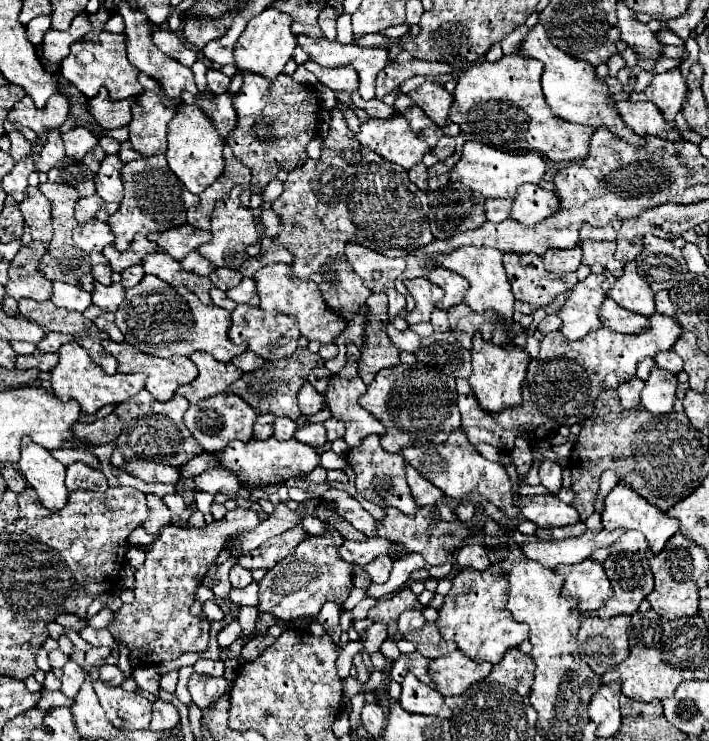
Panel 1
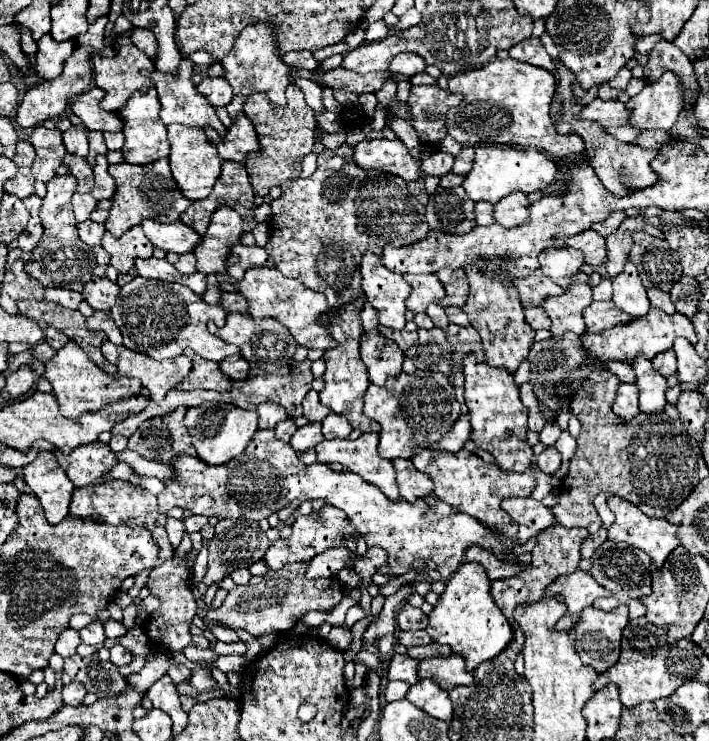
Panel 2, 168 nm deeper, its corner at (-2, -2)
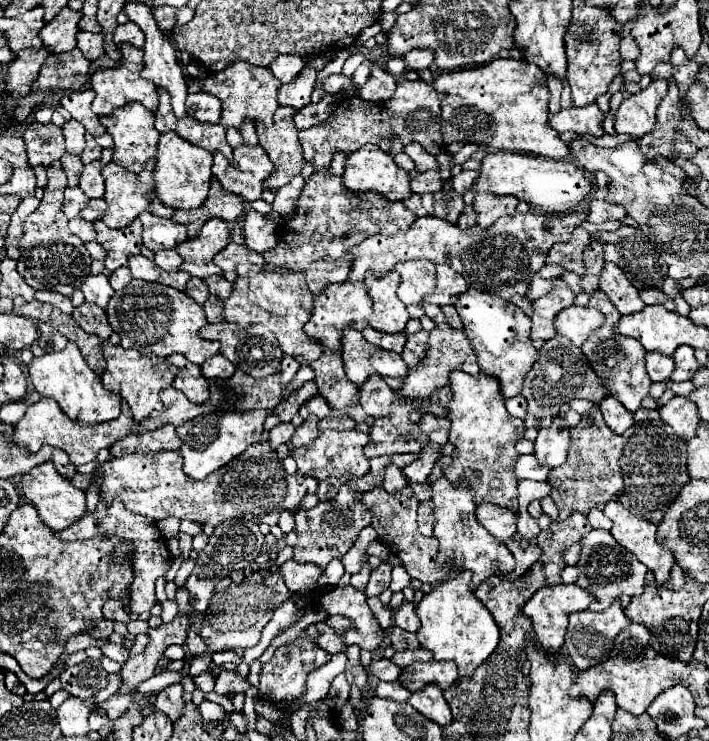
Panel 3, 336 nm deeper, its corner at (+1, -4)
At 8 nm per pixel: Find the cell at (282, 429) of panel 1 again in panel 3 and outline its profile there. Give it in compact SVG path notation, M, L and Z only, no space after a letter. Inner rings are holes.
M280 423L278 427L270 429L270 445L272 445L272 449L276 449L282 443L290 443L290 439L294 435L294 429L296 427L292 423Z

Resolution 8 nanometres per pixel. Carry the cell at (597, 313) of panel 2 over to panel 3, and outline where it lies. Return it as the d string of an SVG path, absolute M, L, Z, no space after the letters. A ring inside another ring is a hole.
M572 305L556 315L554 327L558 335L568 337L574 345L580 347L592 331L602 327L602 323L604 323L604 315L598 313L596 309Z

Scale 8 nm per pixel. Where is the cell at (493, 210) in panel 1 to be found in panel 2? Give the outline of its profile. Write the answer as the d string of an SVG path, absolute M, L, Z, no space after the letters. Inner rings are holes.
M477 203L475 205L475 221L477 221L477 225L491 225L491 223L495 223L493 205L491 203Z

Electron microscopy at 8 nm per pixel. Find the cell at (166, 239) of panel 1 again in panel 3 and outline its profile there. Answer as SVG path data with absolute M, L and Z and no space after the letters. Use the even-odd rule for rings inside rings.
M140 213L140 221L144 227L142 231L144 245L154 253L164 251L164 249L174 249L182 241L188 239L186 227L172 219L160 219L152 213Z

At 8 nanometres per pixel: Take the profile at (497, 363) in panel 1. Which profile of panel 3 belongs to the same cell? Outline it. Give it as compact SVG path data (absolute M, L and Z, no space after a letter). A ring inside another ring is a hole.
M452 371L450 391L452 401L446 405L446 417L452 423L448 441L454 445L454 453L452 463L442 467L444 477L452 483L466 479L474 493L474 503L486 501L518 513L518 487L514 475L518 453L514 445L524 435L524 421L506 411L504 401L500 399L500 385L494 377L484 373L472 377L464 371Z

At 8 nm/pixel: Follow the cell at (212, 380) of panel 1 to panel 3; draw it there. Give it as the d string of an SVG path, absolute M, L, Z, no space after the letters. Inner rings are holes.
M178 353L170 355L168 361L180 369L172 387L182 391L192 403L206 403L210 399L210 381L202 377L200 367L192 365L184 355Z

